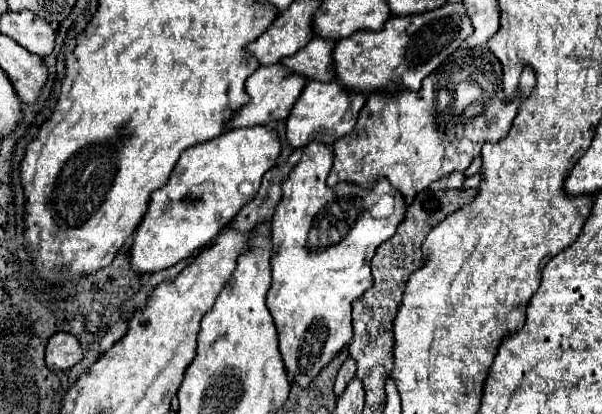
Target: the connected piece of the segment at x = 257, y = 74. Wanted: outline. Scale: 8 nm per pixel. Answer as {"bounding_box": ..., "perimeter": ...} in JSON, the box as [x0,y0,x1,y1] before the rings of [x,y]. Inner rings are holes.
{"bounding_box":[224,63,306,129],"perimeter":[[[280,63],[268,65],[268,67],[258,67],[248,79],[246,79],[246,93],[250,101],[242,105],[224,125],[226,129],[238,129],[238,127],[252,127],[252,125],[270,125],[276,121],[282,121],[288,117],[294,101],[298,99],[300,91],[304,89],[306,79],[292,75],[288,69],[284,69]]]}

